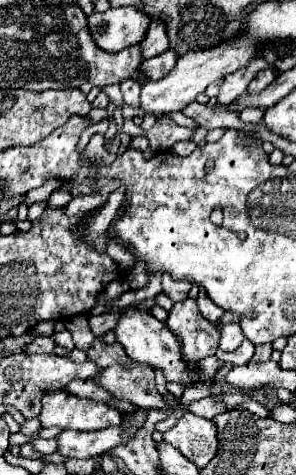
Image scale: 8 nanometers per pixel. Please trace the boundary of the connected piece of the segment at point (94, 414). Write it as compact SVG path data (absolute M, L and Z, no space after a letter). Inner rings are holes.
M65 390L43 396L43 410L39 414L43 428L63 426L81 432L103 430L107 426L121 424L121 412L107 406L105 402L83 400L67 394Z

